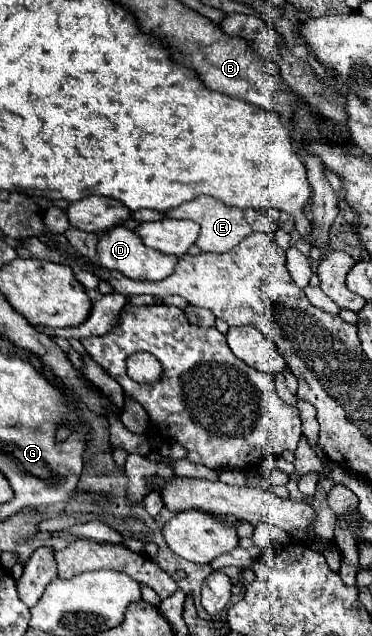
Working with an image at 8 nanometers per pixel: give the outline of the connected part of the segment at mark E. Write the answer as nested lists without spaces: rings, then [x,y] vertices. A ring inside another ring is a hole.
[[[197,197],[193,201],[187,201],[171,211],[165,211],[165,217],[173,217],[173,219],[191,219],[195,223],[199,223],[201,231],[199,231],[199,239],[195,241],[195,245],[201,251],[213,251],[213,253],[225,253],[231,251],[239,241],[243,241],[247,235],[251,233],[261,233],[261,231],[277,231],[277,223],[271,221],[263,211],[255,211],[255,209],[243,209],[237,211],[237,207],[227,207],[225,203],[219,203],[217,199],[211,197]]]

